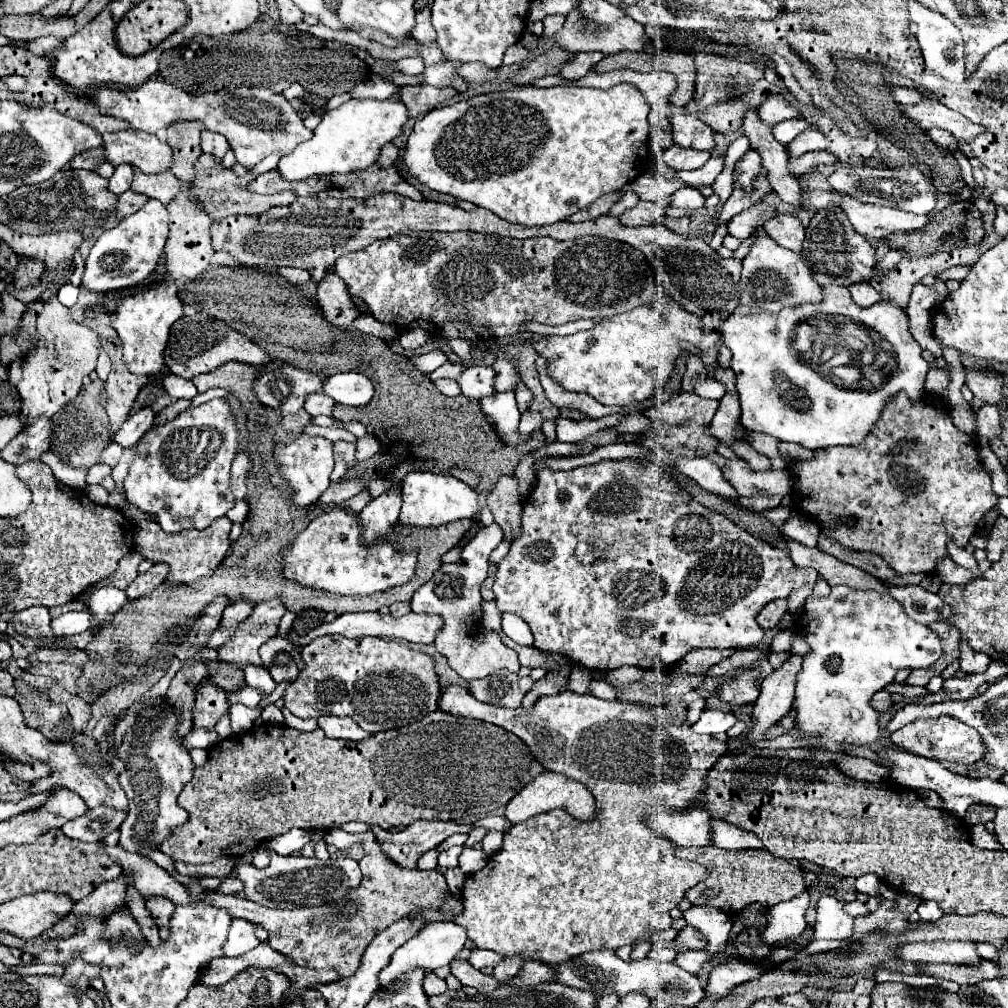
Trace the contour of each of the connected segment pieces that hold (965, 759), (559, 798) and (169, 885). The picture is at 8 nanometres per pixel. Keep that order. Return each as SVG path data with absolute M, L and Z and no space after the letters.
M939 716L935 720L915 720L915 722L903 726L901 730L893 732L891 742L917 756L925 756L925 758L939 760L939 762L943 762L943 760L959 762L965 766L975 764L981 758L981 754L985 752L985 744L981 742L979 732L951 716Z
M547 770L541 772L539 776L535 776L531 784L527 784L521 792L517 792L511 798L511 802L507 804L505 816L513 824L521 824L521 822L529 820L531 816L537 816L541 812L549 812L549 810L555 810L555 808L565 810L567 814L571 814L577 820L593 820L597 816L595 798L593 798L593 794L581 782L571 780L571 778L567 778L563 774L557 774L557 772L547 772Z
M105 846L105 850L113 860L121 862L123 872L135 874L135 888L145 898L163 896L175 904L187 904L187 892L183 890L183 886L177 880L173 880L163 868L159 868L151 860L147 860L145 856L125 852L119 846L113 846L113 848Z

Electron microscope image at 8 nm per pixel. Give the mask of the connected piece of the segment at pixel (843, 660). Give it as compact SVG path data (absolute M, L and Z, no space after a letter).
M833 586L827 598L807 598L805 612L799 618L799 636L811 646L811 654L803 658L803 668L797 674L797 690L793 710L795 714L795 736L799 740L819 740L821 744L809 744L811 752L827 752L829 762L839 768L841 758L859 746L871 746L881 738L879 712L871 706L875 692L883 690L893 682L897 670L909 668L929 668L941 656L939 636L925 624L913 622L903 608L887 594L871 590L853 590L845 586Z

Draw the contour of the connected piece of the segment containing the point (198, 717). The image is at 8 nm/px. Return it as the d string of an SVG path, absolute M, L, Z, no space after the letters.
M203 678L203 688L199 688L193 706L193 726L195 728L213 728L219 718L227 712L227 692L211 682L211 678Z

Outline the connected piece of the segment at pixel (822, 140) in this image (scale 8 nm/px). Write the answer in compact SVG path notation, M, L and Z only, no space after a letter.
M807 128L791 144L787 144L789 156L801 156L805 152L825 150L825 148L827 148L827 138L819 130L813 130L813 128Z

